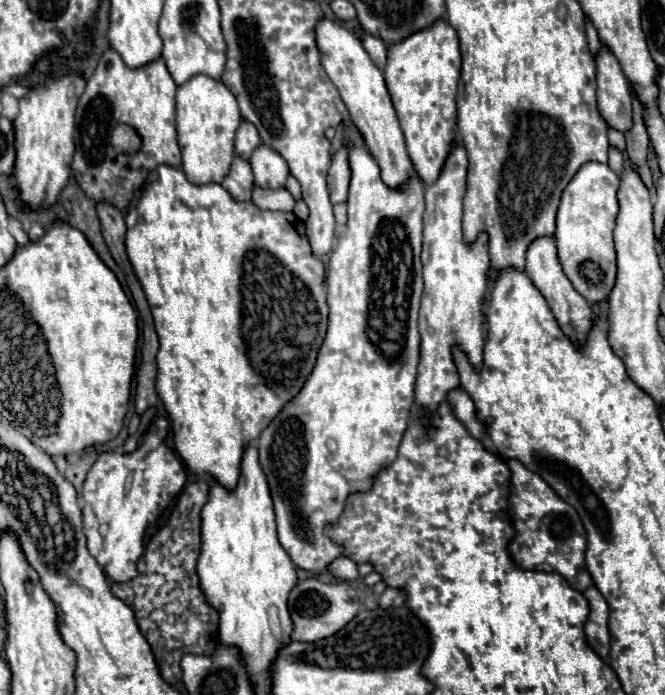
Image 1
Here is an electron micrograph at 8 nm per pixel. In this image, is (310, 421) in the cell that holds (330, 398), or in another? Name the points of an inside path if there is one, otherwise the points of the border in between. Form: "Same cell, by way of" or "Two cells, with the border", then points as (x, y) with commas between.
Same cell, by way of (319, 402)

